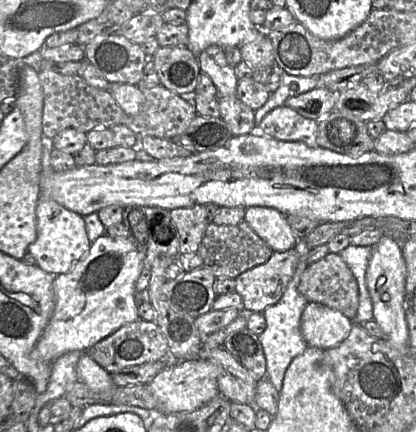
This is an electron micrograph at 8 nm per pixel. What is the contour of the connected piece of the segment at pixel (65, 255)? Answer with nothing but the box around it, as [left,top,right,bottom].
[27,196,91,276]

